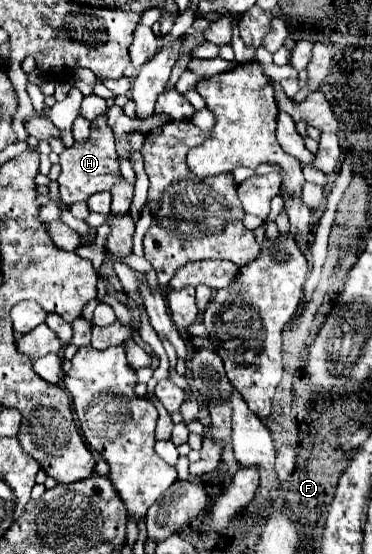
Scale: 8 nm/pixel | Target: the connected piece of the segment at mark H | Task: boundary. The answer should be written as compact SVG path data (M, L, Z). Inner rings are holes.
M98 115L90 123L90 137L86 143L74 143L72 147L66 147L60 153L60 199L66 205L72 205L76 201L86 201L90 195L98 191L108 191L112 185L120 181L120 157L116 151L116 139L112 129L108 127L106 115Z

